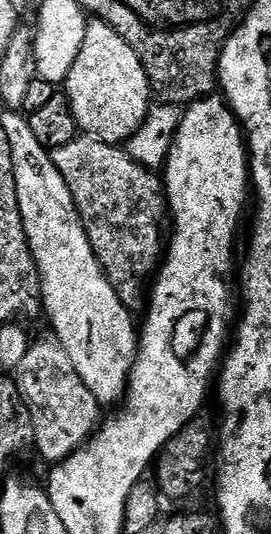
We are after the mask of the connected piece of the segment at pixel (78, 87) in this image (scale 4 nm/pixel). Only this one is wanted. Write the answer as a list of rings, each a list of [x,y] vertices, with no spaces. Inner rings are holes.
[[[88,21],[85,40],[65,83],[76,127],[84,135],[112,144],[126,143],[153,105],[151,81],[129,44],[107,22]]]

